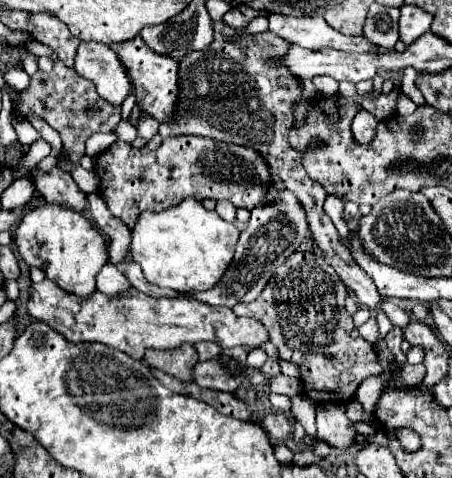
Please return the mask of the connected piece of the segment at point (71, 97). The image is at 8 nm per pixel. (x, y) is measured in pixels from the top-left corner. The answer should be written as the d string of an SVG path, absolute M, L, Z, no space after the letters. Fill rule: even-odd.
M55 60L51 74L37 72L35 76L31 76L31 86L27 88L27 112L41 116L51 128L55 128L61 134L63 148L69 152L69 158L75 164L85 154L83 146L91 134L111 132L121 120L121 108L115 108L103 98L99 98L95 92L95 86L89 80L77 76L75 70L63 66L63 62L59 60ZM89 106L99 110L95 114L85 114L85 108Z

